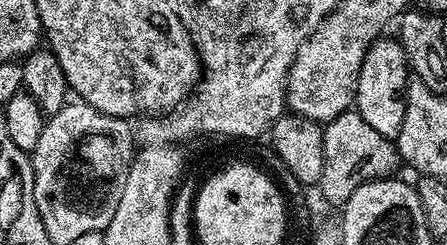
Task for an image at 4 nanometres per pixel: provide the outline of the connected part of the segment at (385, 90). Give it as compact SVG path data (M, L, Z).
M384 39L373 40L368 47L368 52L364 55L356 83L354 108L360 113L366 126L374 126L374 130L378 130L378 134L395 138L400 135L400 127L404 121L405 89L410 83L410 69L399 39Z

